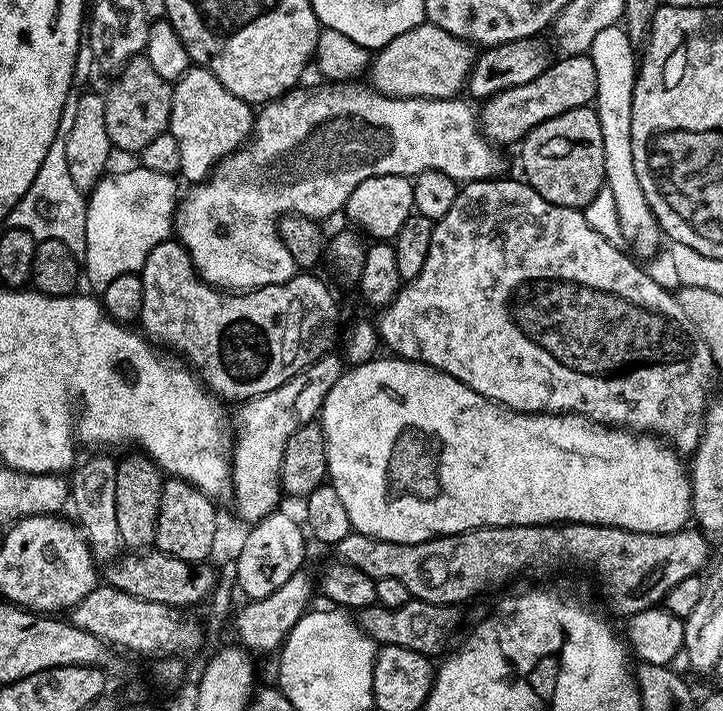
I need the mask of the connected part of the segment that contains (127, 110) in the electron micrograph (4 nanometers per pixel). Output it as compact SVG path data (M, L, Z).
M141 54L133 56L131 60L124 63L124 67L115 73L112 85L104 96L104 105L106 106L106 134L110 134L110 142L113 149L124 152L139 154L143 148L150 146L154 138L158 138L163 132L168 131L170 122L170 106L172 105L172 84L162 74L157 74L154 66L150 66L148 57Z

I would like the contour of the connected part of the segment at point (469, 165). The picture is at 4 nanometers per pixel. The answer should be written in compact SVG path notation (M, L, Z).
M332 82L328 88L312 88L307 92L304 86L297 87L277 100L271 100L263 105L255 113L252 134L243 146L225 156L215 168L212 169L207 180L202 180L191 185L188 197L179 201L174 217L174 236L179 240L183 248L188 251L192 264L196 267L196 273L201 280L212 285L213 288L231 290L233 293L251 292L254 288L265 288L275 284L285 284L291 276L297 275L298 269L294 258L290 258L290 250L282 242L282 238L276 233L277 223L282 216L295 214L297 216L332 216L336 211L343 209L348 203L350 194L362 182L367 180L378 180L381 178L415 178L420 172L441 172L457 182L469 180L490 180L501 175L504 168L504 160L500 157L501 149L497 145L484 139L477 113L467 104L464 98L453 98L451 100L427 100L418 98L394 98L381 92L377 92L371 86L362 88L356 82Z

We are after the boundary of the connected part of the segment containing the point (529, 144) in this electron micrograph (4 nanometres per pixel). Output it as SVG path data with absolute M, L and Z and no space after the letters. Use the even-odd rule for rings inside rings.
M595 107L566 110L534 126L520 141L518 151L523 179L546 202L583 210L605 187L602 126L598 126Z

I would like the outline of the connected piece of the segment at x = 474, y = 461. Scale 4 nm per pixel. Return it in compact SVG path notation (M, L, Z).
M373 358L365 364L345 370L338 382L334 382L334 390L326 394L318 417L326 442L327 479L332 488L338 490L338 498L342 498L342 506L346 506L346 514L350 514L350 522L355 531L375 540L399 544L417 544L433 540L435 536L449 536L475 528L530 528L538 524L601 524L642 534L670 534L681 531L687 525L684 523L687 522L688 515L693 515L689 469L685 461L684 464L680 461L683 460L681 453L675 447L661 442L655 435L613 428L575 414L516 412L513 408L506 408L503 404L496 404L490 398L478 394L478 390L470 390L466 382L458 382L458 378L439 372L434 366L423 364L421 360L380 359Z

